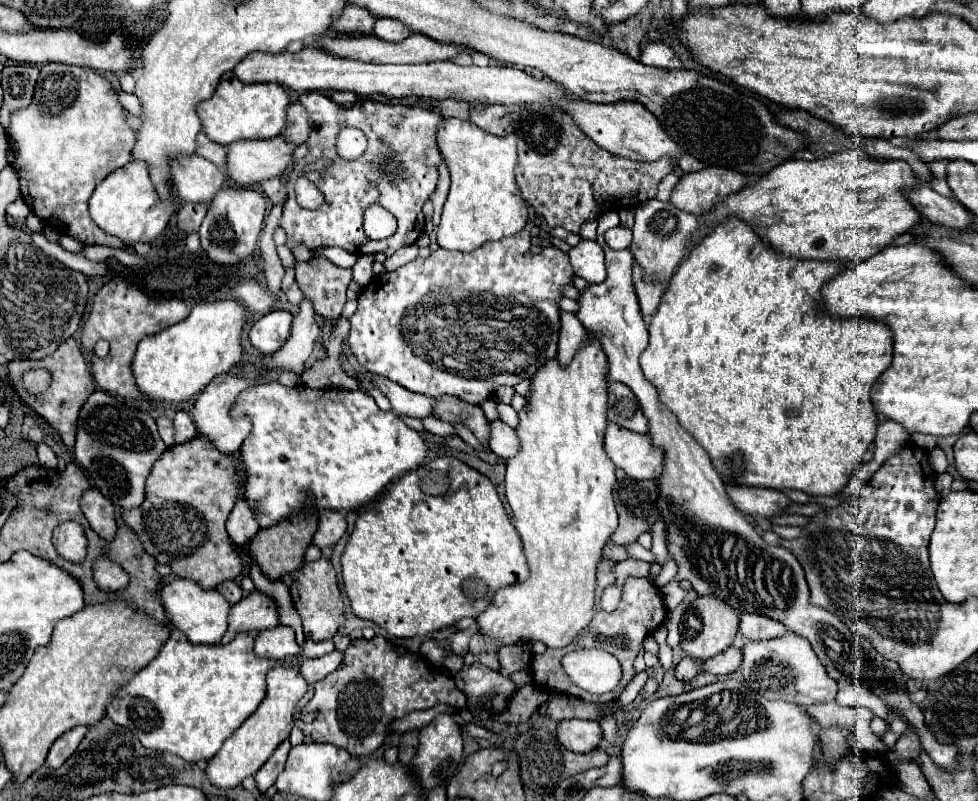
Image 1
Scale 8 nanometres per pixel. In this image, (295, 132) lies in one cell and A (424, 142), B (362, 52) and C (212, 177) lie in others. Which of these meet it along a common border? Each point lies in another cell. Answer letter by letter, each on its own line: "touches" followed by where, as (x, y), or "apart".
A: touches (307, 117)
B: apart
C: apart

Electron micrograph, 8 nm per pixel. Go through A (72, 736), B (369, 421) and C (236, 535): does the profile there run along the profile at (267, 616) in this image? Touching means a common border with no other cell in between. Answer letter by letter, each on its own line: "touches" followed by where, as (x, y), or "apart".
A: apart
B: apart
C: apart

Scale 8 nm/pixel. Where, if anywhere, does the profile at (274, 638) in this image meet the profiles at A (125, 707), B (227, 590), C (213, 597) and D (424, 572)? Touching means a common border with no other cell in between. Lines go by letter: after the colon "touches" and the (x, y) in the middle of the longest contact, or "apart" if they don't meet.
A: touches (269, 657)
B: apart
C: apart
D: apart

